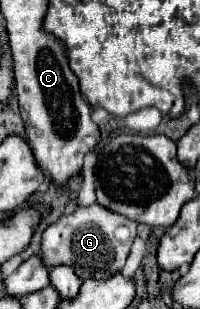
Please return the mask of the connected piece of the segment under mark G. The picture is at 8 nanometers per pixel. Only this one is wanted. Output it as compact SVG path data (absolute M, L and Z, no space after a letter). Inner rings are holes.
M98 203L76 207L72 213L62 215L42 233L42 261L48 267L70 265L74 271L78 271L80 279L110 277L126 263L132 241L136 237L136 225L136 221L126 219L124 215L118 215Z

